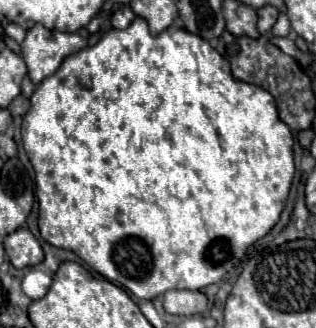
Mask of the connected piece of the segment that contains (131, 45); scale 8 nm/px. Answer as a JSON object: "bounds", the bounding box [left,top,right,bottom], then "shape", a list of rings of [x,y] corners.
{"bounds":[23,18,295,300],"shape":[[[135,18],[129,28],[125,30],[109,30],[95,46],[91,48],[83,48],[81,52],[65,58],[65,62],[61,64],[61,68],[55,72],[55,76],[49,76],[45,78],[37,90],[33,92],[31,96],[31,108],[29,112],[25,114],[23,118],[23,146],[25,146],[25,152],[35,168],[35,174],[37,174],[37,200],[39,200],[39,230],[41,230],[41,236],[45,242],[57,246],[57,248],[65,248],[65,250],[73,250],[85,264],[89,264],[95,272],[99,272],[101,276],[105,276],[109,282],[125,288],[127,292],[135,294],[137,298],[143,298],[143,300],[153,300],[157,298],[159,294],[165,294],[169,290],[201,290],[209,284],[215,284],[219,282],[241,258],[243,254],[247,252],[247,248],[257,242],[259,238],[263,238],[277,222],[279,222],[279,216],[287,204],[287,198],[289,198],[289,188],[291,188],[291,180],[293,180],[293,174],[295,174],[295,160],[293,160],[293,134],[289,130],[287,124],[283,124],[277,116],[277,104],[275,104],[275,98],[263,90],[261,86],[257,84],[247,84],[247,82],[241,82],[241,80],[235,80],[233,74],[231,74],[231,68],[227,64],[227,60],[207,42],[203,40],[201,36],[195,36],[179,26],[171,26],[167,30],[163,30],[161,34],[153,36],[147,28],[147,22],[143,18]]]}

